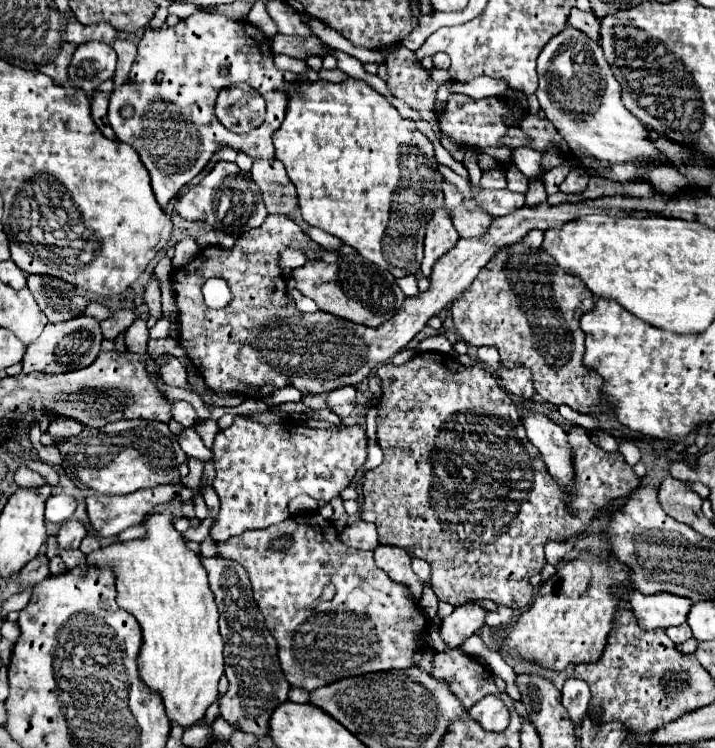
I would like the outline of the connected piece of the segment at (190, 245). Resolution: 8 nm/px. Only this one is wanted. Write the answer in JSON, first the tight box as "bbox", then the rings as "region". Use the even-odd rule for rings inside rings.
{"bbox":[172,237,200,269],"region":[[[186,237],[174,247],[174,251],[176,253],[174,253],[172,265],[174,265],[174,269],[178,269],[178,267],[184,267],[186,263],[190,263],[196,257],[196,253],[200,251],[200,247],[196,245],[196,241],[192,237]]]}

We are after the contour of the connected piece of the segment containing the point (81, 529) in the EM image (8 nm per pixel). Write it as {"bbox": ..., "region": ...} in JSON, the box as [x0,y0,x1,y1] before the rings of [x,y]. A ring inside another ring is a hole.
{"bbox":[56,519,88,549],"region":[[[70,519],[70,521],[66,521],[66,523],[60,527],[56,539],[58,539],[58,545],[60,545],[62,549],[78,549],[78,547],[80,547],[80,541],[86,537],[86,533],[88,533],[88,531],[86,531],[84,523]]]}

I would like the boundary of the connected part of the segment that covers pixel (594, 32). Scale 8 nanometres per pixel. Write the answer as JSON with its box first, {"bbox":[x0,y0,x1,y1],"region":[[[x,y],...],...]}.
{"bbox":[568,9,600,41],"region":[[[572,9],[568,25],[574,27],[574,29],[578,29],[578,31],[582,31],[590,39],[600,41],[600,21],[592,13],[582,13],[578,9]]]}

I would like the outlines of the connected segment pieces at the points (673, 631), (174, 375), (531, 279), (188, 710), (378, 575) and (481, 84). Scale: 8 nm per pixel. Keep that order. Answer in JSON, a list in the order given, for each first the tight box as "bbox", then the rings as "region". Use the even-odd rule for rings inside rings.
[{"bbox":[666,623,690,645],"region":[[[682,623],[682,625],[678,625],[678,627],[668,627],[668,629],[666,629],[666,635],[668,635],[676,645],[680,645],[680,643],[684,643],[686,639],[690,639],[690,627],[688,627],[686,623]]]},{"bbox":[160,357,190,389],"region":[[[168,357],[166,359],[166,365],[162,367],[160,373],[162,373],[162,379],[168,385],[174,385],[174,387],[180,387],[180,389],[190,389],[188,369],[176,357]]]},{"bbox":[450,243,608,413],"region":[[[514,243],[510,247],[502,247],[486,267],[478,273],[474,283],[454,299],[450,311],[456,333],[462,341],[482,347],[492,345],[500,351],[500,363],[508,369],[526,367],[532,371],[534,389],[536,393],[550,405],[568,405],[578,413],[608,413],[608,407],[600,407],[600,393],[602,393],[602,377],[594,371],[586,371],[582,357],[584,357],[584,333],[580,329],[580,315],[594,307],[594,295],[588,287],[568,271],[562,271],[554,263],[554,259],[542,251],[532,249],[524,243]]]},{"bbox":[86,515,224,729],"region":[[[154,515],[144,521],[148,529],[146,539],[116,543],[86,555],[92,565],[112,565],[116,571],[116,601],[122,609],[132,613],[142,627],[142,647],[138,653],[138,671],[142,681],[160,695],[166,715],[172,723],[188,729],[202,721],[206,709],[218,699],[218,679],[224,675],[224,639],[218,631],[218,609],[208,587],[206,569],[198,555],[186,547],[184,537],[172,527],[170,515]]]},{"bbox":[218,517,426,691],"region":[[[288,517],[278,525],[258,531],[244,531],[242,535],[218,543],[220,557],[232,559],[248,571],[252,597],[264,615],[266,629],[276,639],[280,667],[288,683],[292,687],[314,691],[352,675],[412,667],[412,657],[418,651],[416,637],[426,627],[426,617],[420,613],[412,593],[404,585],[394,583],[382,569],[376,567],[372,551],[346,547],[338,541],[334,529],[330,529],[330,535],[324,535],[324,527],[320,523],[320,517]],[[278,537],[292,539],[292,545],[288,549],[272,549],[272,543]],[[326,583],[336,587],[336,595],[328,603],[318,603]]]},{"bbox":[450,77,510,99],"region":[[[478,77],[472,79],[468,83],[458,83],[454,81],[450,87],[450,93],[464,93],[472,99],[484,99],[484,97],[504,97],[510,91],[510,87],[500,81],[500,79],[492,79],[492,77]]]}]

